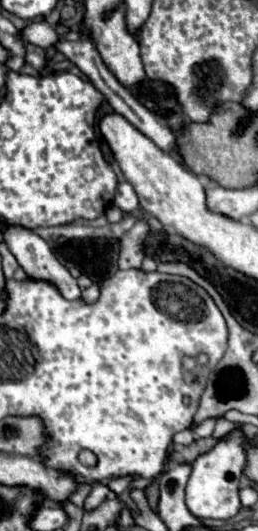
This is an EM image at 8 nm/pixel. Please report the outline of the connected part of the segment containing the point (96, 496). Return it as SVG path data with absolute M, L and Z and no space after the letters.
M100 483L92 485L91 497L87 497L87 501L85 501L85 509L91 511L91 509L99 507L106 500L109 491L107 485Z

